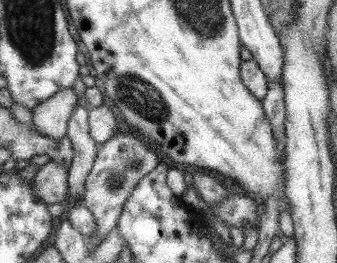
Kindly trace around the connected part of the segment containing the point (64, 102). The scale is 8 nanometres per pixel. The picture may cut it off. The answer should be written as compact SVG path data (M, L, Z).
M65 88L33 108L32 123L35 131L47 139L66 137L67 122L79 99L72 88Z

